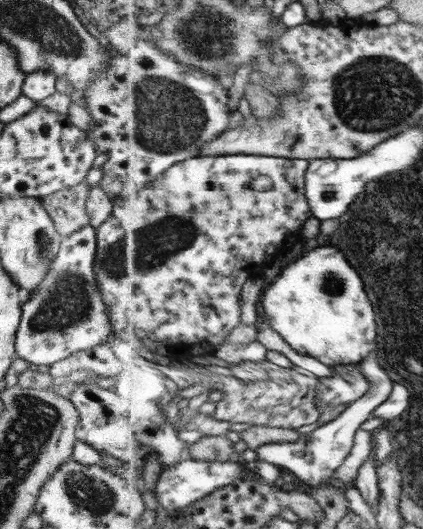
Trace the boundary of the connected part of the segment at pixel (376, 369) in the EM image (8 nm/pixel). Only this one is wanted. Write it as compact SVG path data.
M376 346L376 351L362 360L360 364L361 371L364 373L364 376L371 382L370 390L358 400L355 400L347 409L336 419L328 424L322 425L317 429L314 429L311 433L304 435L298 442L290 443L270 443L264 446L261 446L256 452L258 453L259 460L270 462L276 467L280 468L282 472L289 471L292 472L298 479L299 483L302 486L310 488L325 487L333 483L332 476L342 464L344 460L348 458L352 446L354 446L354 440L356 436L356 431L366 420L368 416L373 414L373 412L392 394L394 382L388 373L378 364L377 358L375 357L378 353L378 346Z

